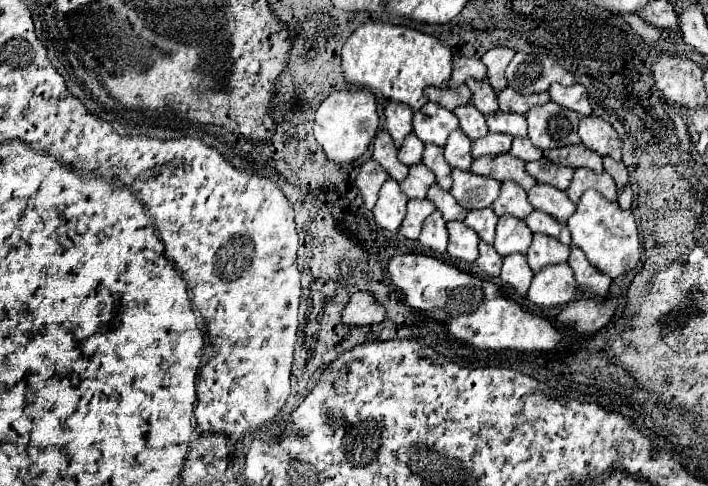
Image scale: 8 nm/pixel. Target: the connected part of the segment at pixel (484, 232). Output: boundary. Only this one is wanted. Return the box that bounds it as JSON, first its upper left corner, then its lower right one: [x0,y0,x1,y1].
[464,208,498,244]

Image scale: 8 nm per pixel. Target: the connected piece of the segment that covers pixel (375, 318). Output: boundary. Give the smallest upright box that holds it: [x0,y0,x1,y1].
[342,292,386,326]

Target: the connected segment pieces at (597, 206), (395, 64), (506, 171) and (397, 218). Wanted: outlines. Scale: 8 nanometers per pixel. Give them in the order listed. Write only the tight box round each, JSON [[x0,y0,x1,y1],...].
[[568,190,640,280],[342,22,452,112],[470,154,536,192],[372,180,408,232]]

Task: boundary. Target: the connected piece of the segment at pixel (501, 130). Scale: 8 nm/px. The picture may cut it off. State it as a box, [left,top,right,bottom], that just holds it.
[486,112,526,138]

